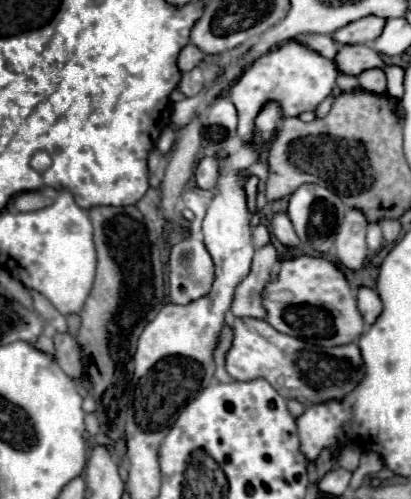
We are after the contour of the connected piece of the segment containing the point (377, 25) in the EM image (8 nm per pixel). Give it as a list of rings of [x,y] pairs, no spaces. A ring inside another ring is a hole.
[[[365,16],[357,22],[351,22],[347,26],[343,26],[341,30],[335,32],[335,40],[339,44],[365,44],[365,42],[373,42],[381,36],[383,28],[385,28],[385,18],[379,16]]]

